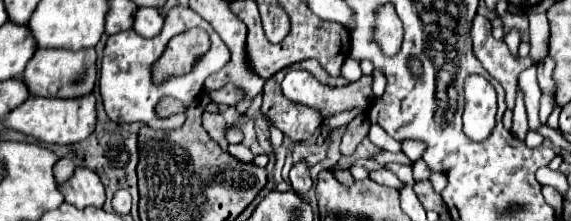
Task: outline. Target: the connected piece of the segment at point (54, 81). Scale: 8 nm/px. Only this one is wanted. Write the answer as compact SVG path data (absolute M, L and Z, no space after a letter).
M40 48L26 72L22 74L26 86L30 86L30 96L46 96L46 98L78 98L90 94L96 82L96 50L58 50L58 48Z

